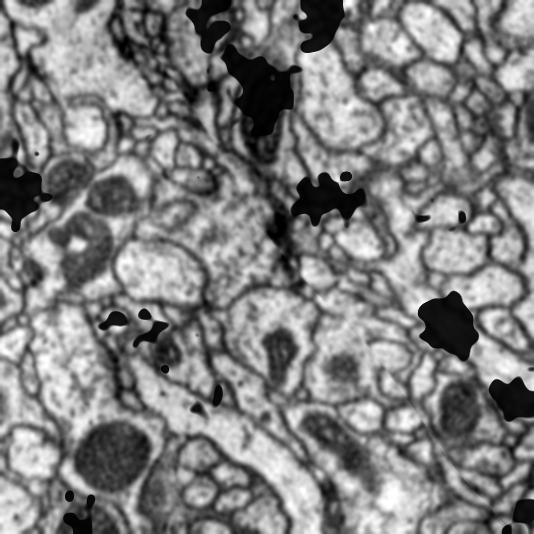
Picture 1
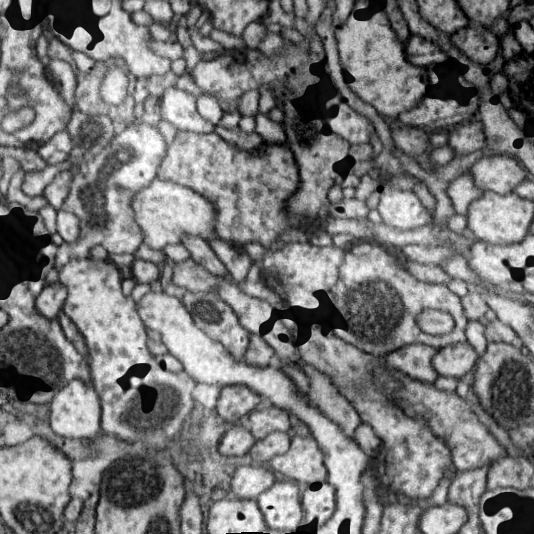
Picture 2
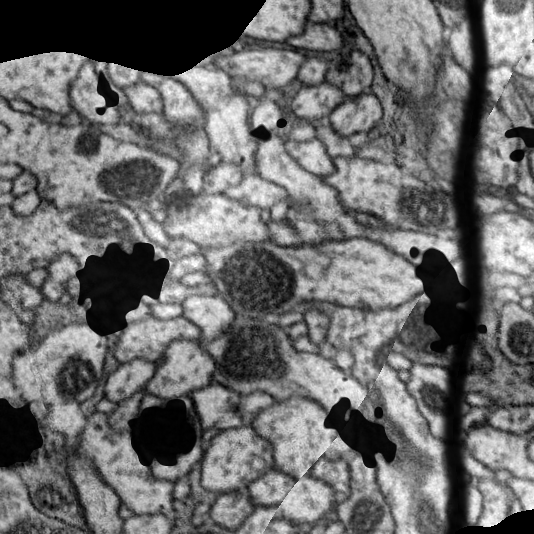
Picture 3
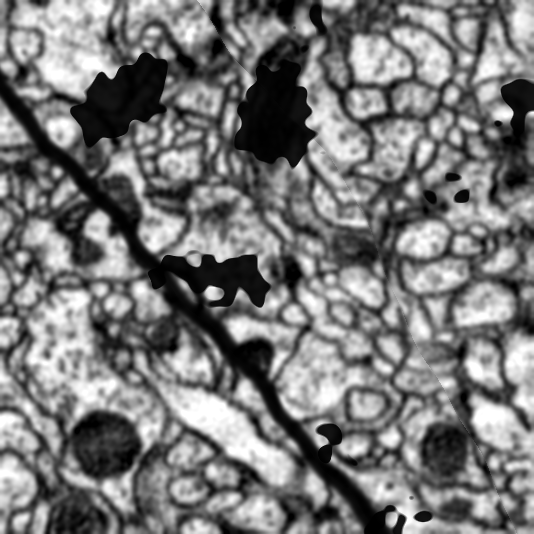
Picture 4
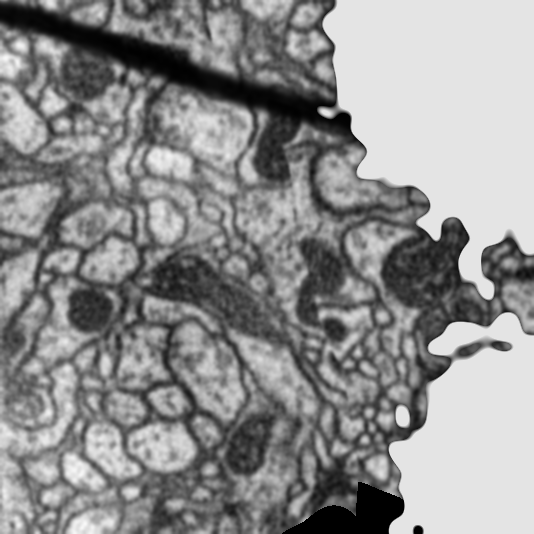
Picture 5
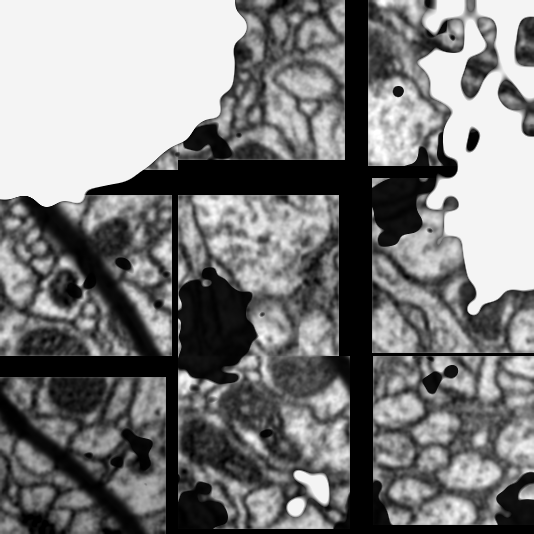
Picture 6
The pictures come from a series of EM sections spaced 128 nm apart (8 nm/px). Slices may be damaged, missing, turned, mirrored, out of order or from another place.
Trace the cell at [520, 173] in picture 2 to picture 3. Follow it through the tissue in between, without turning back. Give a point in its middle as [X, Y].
[184, 368]

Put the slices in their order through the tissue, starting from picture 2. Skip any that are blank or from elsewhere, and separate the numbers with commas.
2, 1, 4, 5, 6, 3

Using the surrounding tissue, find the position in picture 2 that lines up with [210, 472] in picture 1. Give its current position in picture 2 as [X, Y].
[245, 421]

